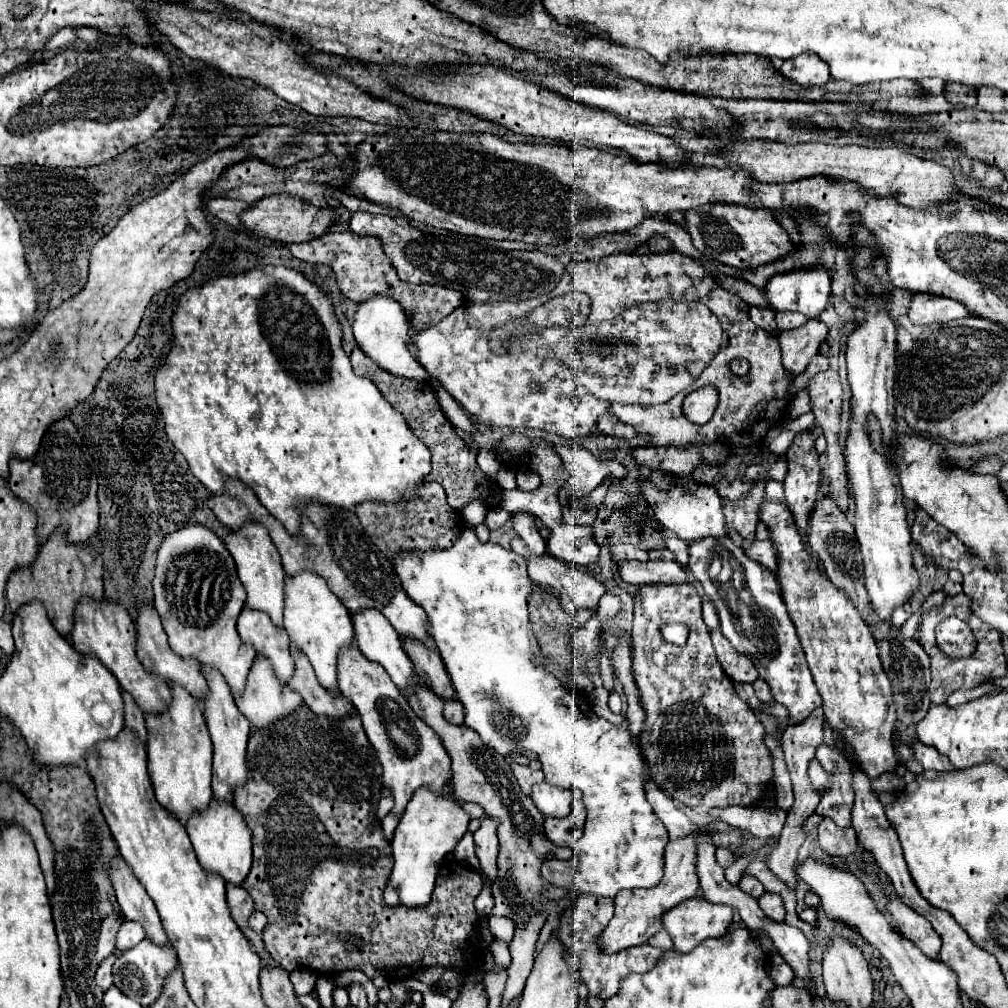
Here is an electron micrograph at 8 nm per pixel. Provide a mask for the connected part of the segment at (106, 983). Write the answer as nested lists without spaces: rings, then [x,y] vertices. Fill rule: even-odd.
[[[115,949],[115,951],[111,953],[111,957],[107,957],[107,961],[105,961],[103,965],[99,965],[99,969],[97,969],[97,973],[95,973],[95,981],[97,981],[97,985],[99,985],[103,991],[113,985],[113,973],[111,973],[111,969],[113,969],[115,957],[117,957],[119,953],[121,953],[121,951]]]

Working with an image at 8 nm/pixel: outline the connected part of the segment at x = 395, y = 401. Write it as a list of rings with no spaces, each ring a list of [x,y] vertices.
[[[359,347],[353,349],[349,359],[351,359],[353,371],[357,375],[371,379],[377,385],[377,389],[383,393],[383,397],[405,417],[411,431],[427,445],[427,449],[433,455],[433,461],[431,461],[433,469],[429,473],[429,477],[425,477],[425,481],[437,481],[439,485],[443,485],[443,489],[447,493],[447,501],[453,509],[459,511],[463,505],[471,503],[473,499],[481,499],[487,507],[493,507],[493,509],[499,507],[499,485],[497,483],[493,485],[493,481],[479,469],[477,451],[473,451],[457,435],[455,427],[451,425],[451,421],[441,411],[429,381],[411,381],[411,379],[391,375],[391,373],[383,371],[373,359],[369,359]]]

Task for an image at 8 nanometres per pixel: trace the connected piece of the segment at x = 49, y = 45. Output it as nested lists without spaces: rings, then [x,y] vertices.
[[[63,28],[45,44],[45,50],[56,51],[57,49],[63,49],[65,46],[72,45],[77,38],[75,29]]]

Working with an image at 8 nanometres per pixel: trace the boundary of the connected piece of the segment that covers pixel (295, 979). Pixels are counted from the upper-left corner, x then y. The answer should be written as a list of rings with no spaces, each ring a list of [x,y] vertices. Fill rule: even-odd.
[[[295,969],[295,973],[291,973],[291,983],[297,995],[309,995],[315,989],[315,981],[317,975],[311,973],[311,969]]]

